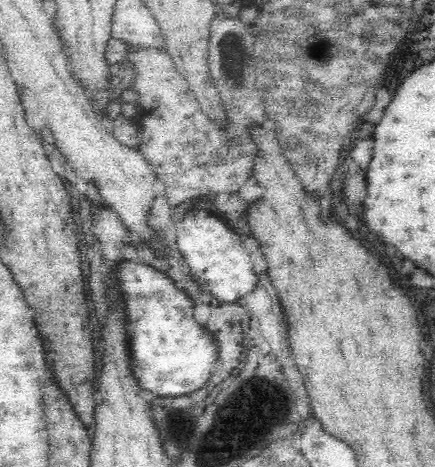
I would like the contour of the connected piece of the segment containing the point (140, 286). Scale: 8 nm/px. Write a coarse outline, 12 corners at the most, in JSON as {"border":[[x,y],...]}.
{"border":[[127,260],[132,371],[147,394],[196,394],[220,358],[192,297]]}

